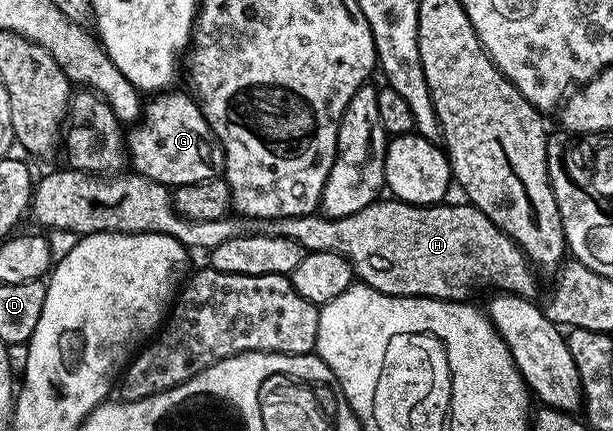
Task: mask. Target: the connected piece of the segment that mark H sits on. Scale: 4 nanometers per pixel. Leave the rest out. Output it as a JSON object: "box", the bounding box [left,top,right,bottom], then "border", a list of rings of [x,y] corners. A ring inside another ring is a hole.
{"box":[31,167,537,301],"border":[[[62,167],[54,173],[49,173],[45,178],[36,182],[33,199],[31,202],[31,217],[34,217],[40,228],[58,229],[61,233],[73,233],[72,235],[84,235],[87,233],[162,233],[163,235],[171,235],[177,242],[190,251],[196,249],[205,249],[204,251],[212,251],[215,247],[219,247],[219,243],[227,243],[227,239],[235,239],[243,235],[263,235],[264,237],[282,237],[283,239],[291,239],[295,243],[299,243],[301,248],[314,253],[315,251],[331,251],[345,257],[353,264],[353,272],[359,278],[360,284],[370,285],[375,291],[386,293],[387,295],[395,295],[396,297],[434,297],[440,301],[465,301],[468,293],[472,289],[497,289],[498,294],[512,293],[514,297],[536,298],[537,293],[537,277],[534,266],[531,264],[525,252],[515,244],[511,238],[503,232],[499,227],[495,227],[495,223],[491,223],[491,219],[487,219],[487,215],[483,215],[483,211],[479,211],[475,206],[462,203],[462,205],[449,205],[450,203],[442,203],[440,205],[412,205],[406,201],[398,201],[396,199],[378,199],[370,203],[367,207],[363,207],[363,211],[355,211],[355,215],[347,215],[346,217],[326,217],[317,213],[308,213],[305,217],[280,217],[279,219],[259,219],[258,217],[243,217],[237,215],[226,215],[219,219],[207,219],[206,221],[192,221],[186,217],[180,217],[177,214],[177,208],[173,205],[173,195],[170,186],[159,183],[155,179],[147,179],[142,173],[136,171],[122,171],[116,175],[83,175],[77,169]]]}

